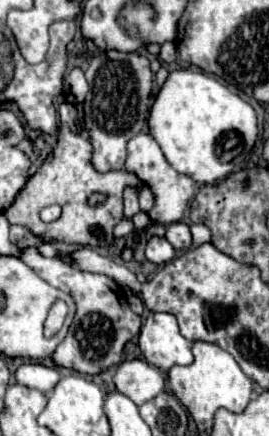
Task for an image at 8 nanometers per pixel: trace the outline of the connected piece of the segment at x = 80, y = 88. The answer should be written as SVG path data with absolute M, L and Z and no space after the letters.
M73 67L69 71L69 75L65 77L65 87L63 87L63 95L65 101L71 105L83 103L85 95L89 92L89 84L85 79L85 73L79 67Z

